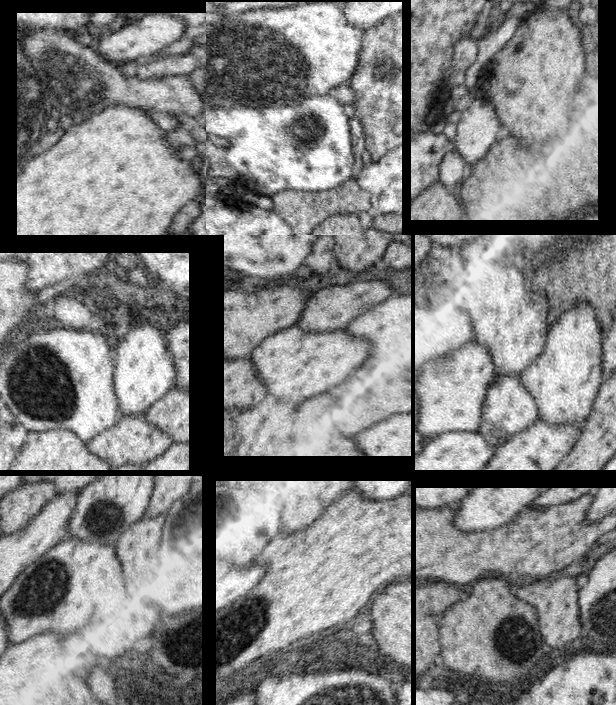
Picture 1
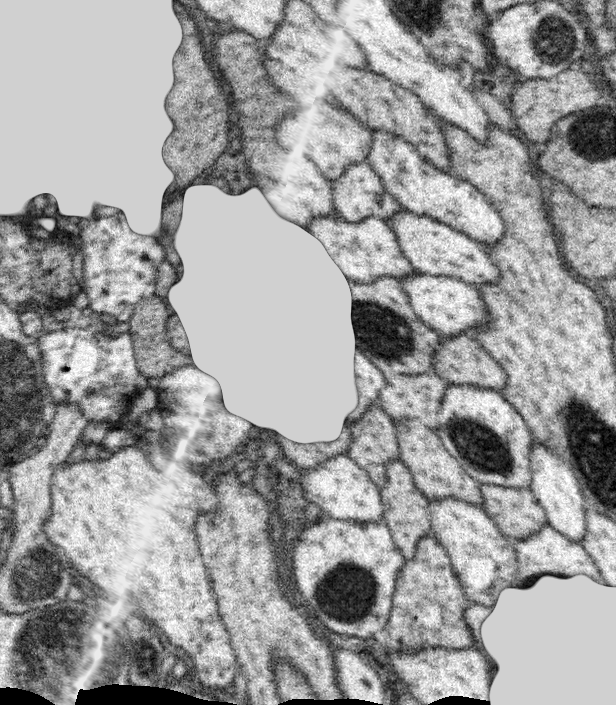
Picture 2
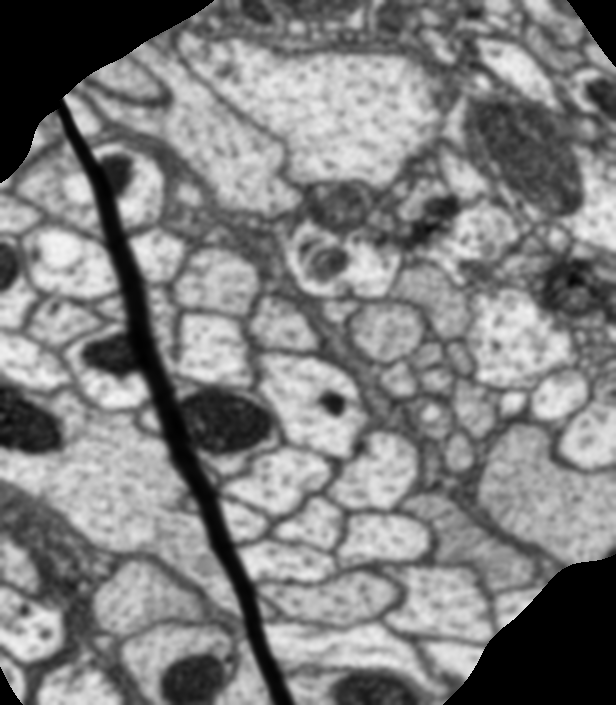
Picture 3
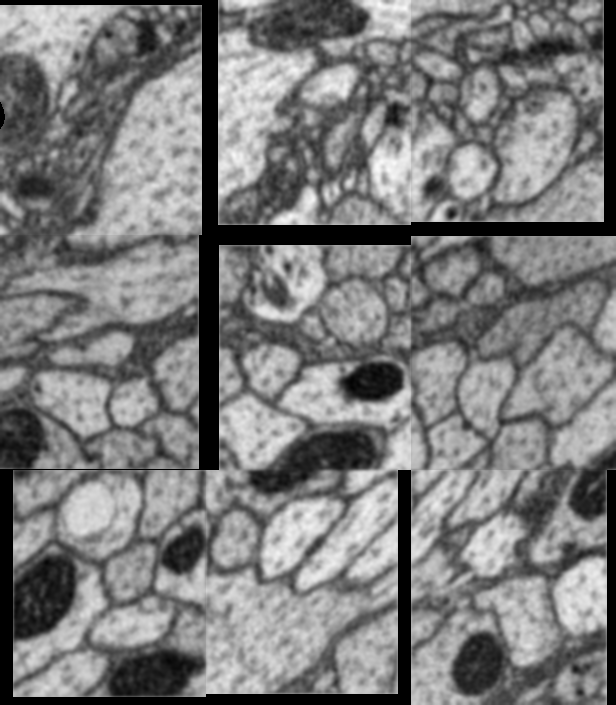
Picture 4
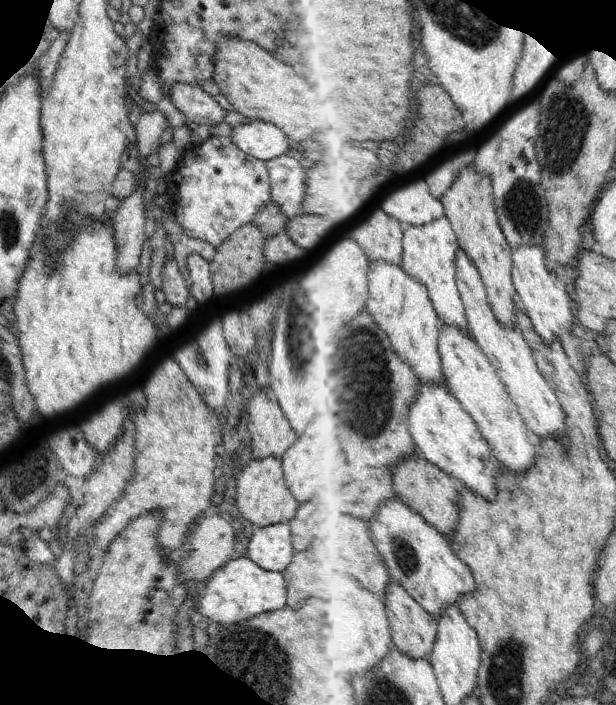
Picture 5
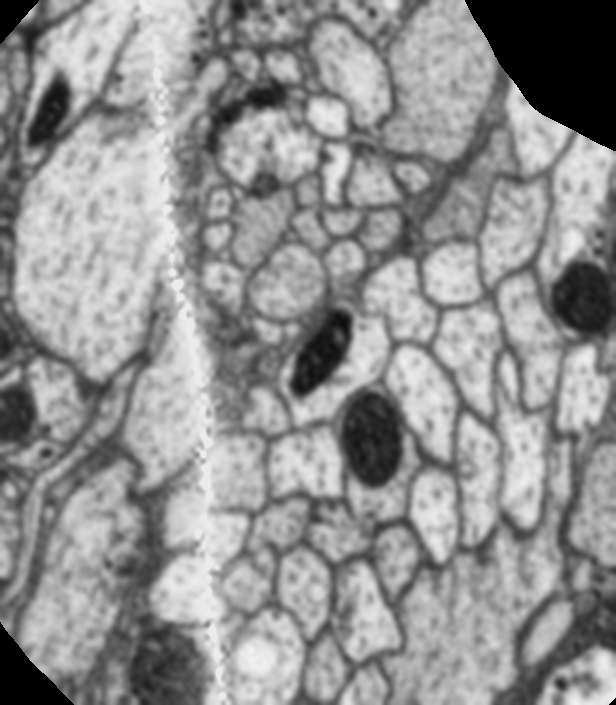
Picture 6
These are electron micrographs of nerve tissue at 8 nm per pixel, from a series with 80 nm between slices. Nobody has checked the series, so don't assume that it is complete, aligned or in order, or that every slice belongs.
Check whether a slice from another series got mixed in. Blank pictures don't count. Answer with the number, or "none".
none

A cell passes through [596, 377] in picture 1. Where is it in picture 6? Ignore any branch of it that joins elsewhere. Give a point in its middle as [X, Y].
[451, 270]

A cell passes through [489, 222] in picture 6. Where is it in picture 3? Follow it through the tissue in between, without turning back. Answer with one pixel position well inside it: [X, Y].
[445, 602]

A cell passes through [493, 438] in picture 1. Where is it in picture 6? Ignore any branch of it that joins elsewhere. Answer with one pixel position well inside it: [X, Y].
[469, 339]

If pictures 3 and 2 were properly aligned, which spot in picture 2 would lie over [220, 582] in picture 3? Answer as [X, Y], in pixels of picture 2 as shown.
[532, 208]

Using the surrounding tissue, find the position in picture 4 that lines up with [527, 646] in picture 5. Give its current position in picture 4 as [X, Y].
[174, 691]

